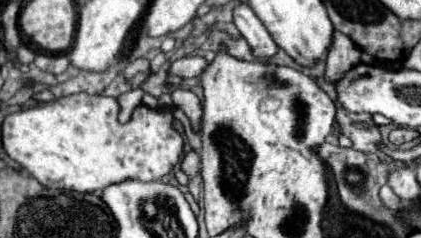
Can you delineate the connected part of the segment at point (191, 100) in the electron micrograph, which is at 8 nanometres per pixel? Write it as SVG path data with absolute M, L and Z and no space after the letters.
M175 89L171 93L171 97L173 97L175 107L183 109L187 113L187 117L193 121L193 127L199 129L199 121L201 121L201 113L203 113L201 105L199 105L199 97L189 89Z

